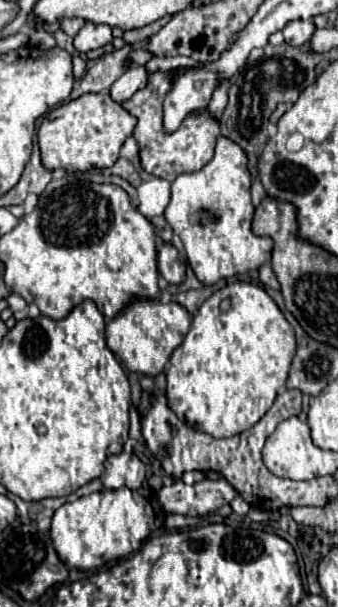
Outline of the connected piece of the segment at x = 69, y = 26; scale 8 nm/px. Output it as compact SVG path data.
M68 18L66 22L60 22L62 24L62 30L68 34L68 36L76 36L78 30L84 26L84 20L82 18Z

